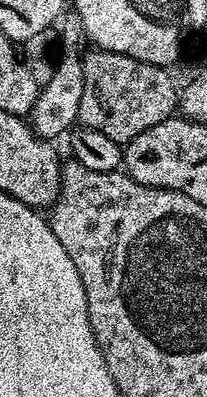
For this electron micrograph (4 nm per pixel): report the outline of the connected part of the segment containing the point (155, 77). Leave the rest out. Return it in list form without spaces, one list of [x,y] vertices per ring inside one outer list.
[[[99,49],[89,52],[89,55],[83,56],[84,88],[82,105],[78,105],[79,122],[83,126],[98,129],[98,133],[106,133],[110,141],[123,145],[138,137],[138,133],[150,129],[150,125],[173,118],[178,107],[178,87],[176,91],[171,70],[122,53]]]

